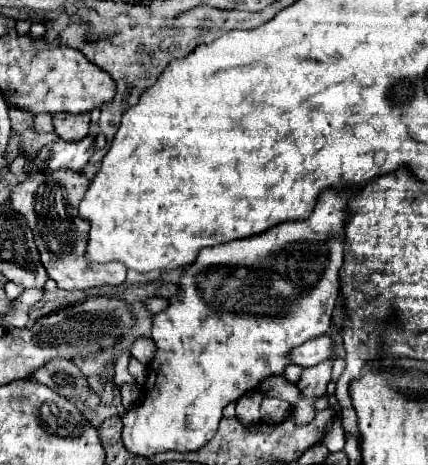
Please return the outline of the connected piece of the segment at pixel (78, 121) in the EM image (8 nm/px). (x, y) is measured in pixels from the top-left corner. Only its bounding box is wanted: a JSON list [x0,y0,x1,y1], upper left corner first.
[53,113,89,142]

